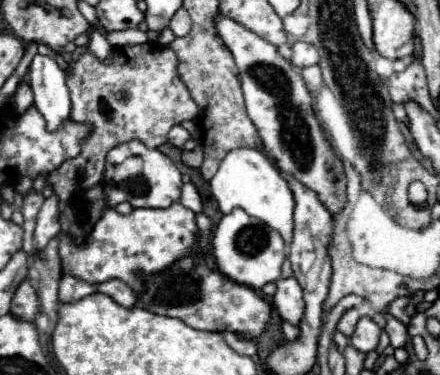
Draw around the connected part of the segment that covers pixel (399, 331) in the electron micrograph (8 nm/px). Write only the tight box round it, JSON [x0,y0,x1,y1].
[386,317,408,349]

